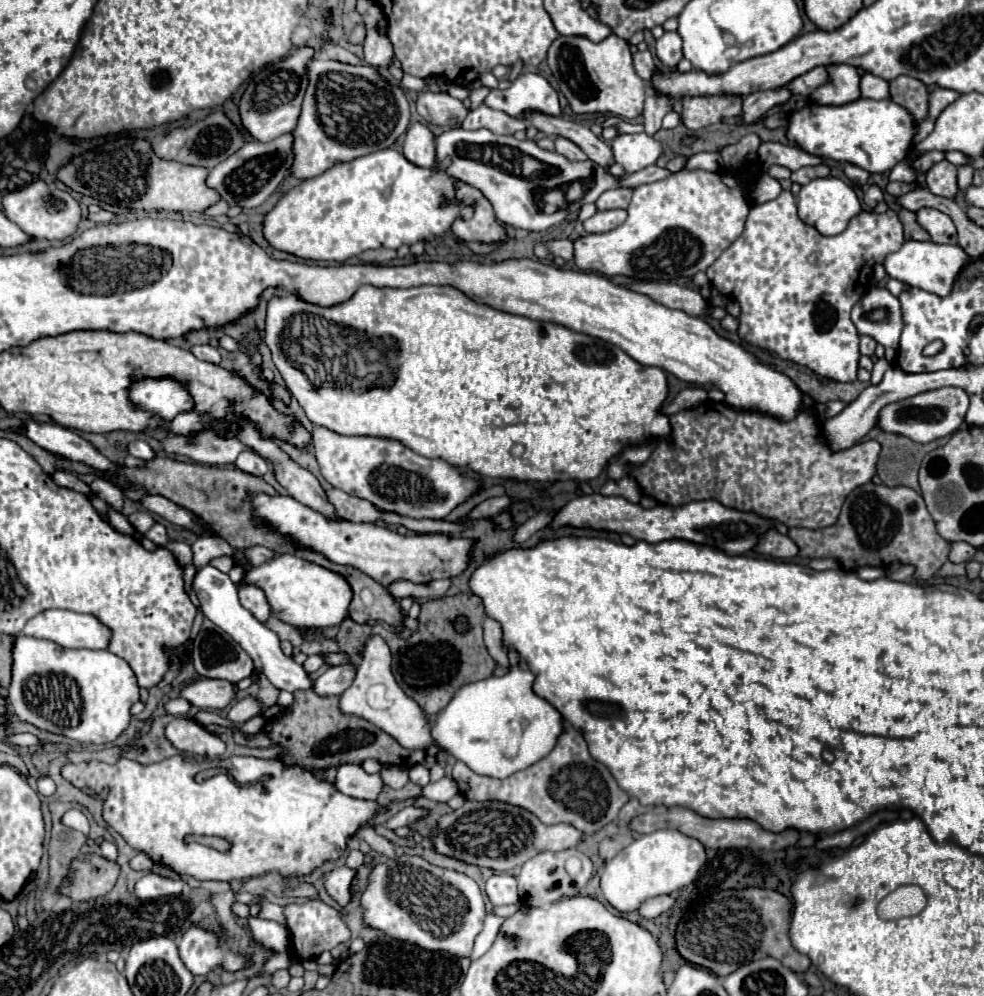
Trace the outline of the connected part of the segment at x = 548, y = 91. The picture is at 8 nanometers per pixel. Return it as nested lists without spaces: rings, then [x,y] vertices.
[[[539,74],[519,76],[509,90],[491,92],[485,98],[485,104],[515,118],[523,118],[523,112],[561,116],[557,90]]]

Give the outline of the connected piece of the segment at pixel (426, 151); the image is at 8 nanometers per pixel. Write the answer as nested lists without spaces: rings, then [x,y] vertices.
[[[425,124],[409,126],[405,134],[403,156],[407,156],[411,164],[419,164],[419,168],[431,168],[431,164],[435,162],[435,142]]]

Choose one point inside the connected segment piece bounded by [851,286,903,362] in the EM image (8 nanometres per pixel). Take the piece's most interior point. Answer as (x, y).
(878, 314)

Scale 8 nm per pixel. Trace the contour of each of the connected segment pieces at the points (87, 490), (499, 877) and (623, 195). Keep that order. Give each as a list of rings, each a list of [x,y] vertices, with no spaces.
[[[57,470],[57,472],[53,474],[53,480],[55,480],[59,486],[73,488],[73,490],[77,490],[77,492],[81,492],[81,494],[87,494],[89,498],[95,498],[95,496],[97,496],[97,492],[95,492],[87,482],[75,478],[75,474],[71,474],[71,472],[67,472],[67,470]]]
[[[493,874],[485,884],[485,892],[487,892],[493,906],[513,904],[513,902],[519,900],[517,880],[509,874]]]
[[[611,188],[607,192],[603,192],[595,206],[597,210],[613,210],[613,208],[627,208],[629,202],[631,202],[631,194],[633,190],[631,188]]]

